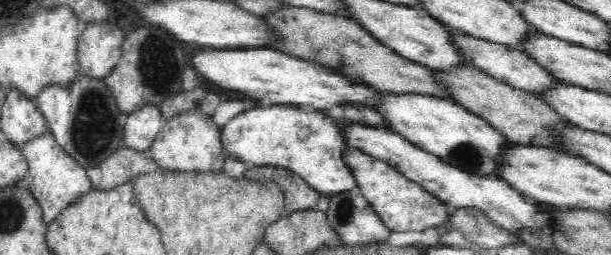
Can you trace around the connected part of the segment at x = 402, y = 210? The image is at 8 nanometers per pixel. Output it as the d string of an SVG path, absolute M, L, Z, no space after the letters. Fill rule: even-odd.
M347 148L342 156L355 177L355 185L359 193L391 232L424 231L430 227L443 228L447 223L450 207L424 190L421 185L408 180L404 174L398 173L387 162L370 157L363 150L354 148Z

